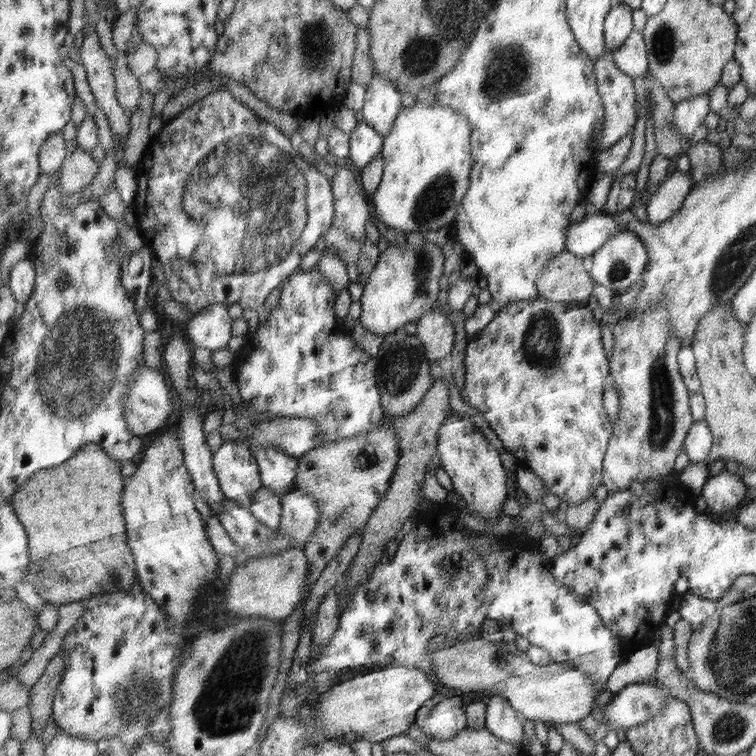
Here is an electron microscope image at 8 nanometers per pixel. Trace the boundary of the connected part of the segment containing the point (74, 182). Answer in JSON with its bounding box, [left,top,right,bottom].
[58,146,101,195]

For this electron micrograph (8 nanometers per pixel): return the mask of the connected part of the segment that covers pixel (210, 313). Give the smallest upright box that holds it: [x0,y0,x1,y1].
[186,304,233,350]

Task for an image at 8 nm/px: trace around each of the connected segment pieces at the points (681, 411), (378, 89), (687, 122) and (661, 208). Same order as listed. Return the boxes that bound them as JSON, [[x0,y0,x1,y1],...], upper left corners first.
[[603,305,695,496],[362,74,403,136],[674,94,712,138],[646,170,696,225]]

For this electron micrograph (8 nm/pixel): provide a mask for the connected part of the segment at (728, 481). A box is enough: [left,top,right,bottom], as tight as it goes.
[702,469,747,517]

